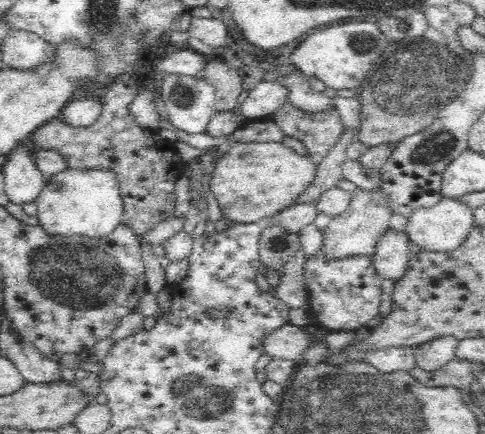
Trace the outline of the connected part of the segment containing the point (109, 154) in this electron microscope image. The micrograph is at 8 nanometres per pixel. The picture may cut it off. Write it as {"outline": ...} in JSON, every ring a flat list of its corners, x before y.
{"outline":[[128,70,99,93,101,114,90,126,70,126,60,116,40,126,29,137,33,148,56,149,66,157,66,163,72,169,106,168,116,173,120,195,124,199,122,223,132,228,137,235,152,230,164,219,174,215,174,182,178,176,182,176,184,165,178,152,176,158,172,156,174,142,156,140,156,132,142,128,130,114,128,106,138,96,140,88,136,74]]}

